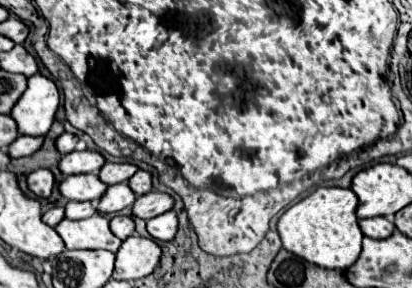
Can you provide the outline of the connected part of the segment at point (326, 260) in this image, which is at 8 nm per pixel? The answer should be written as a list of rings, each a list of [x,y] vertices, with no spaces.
[[[341,187],[315,189],[311,195],[307,195],[281,215],[277,229],[283,247],[319,267],[349,269],[349,265],[353,265],[361,253],[361,239],[363,239],[355,207],[357,195],[351,189]]]

